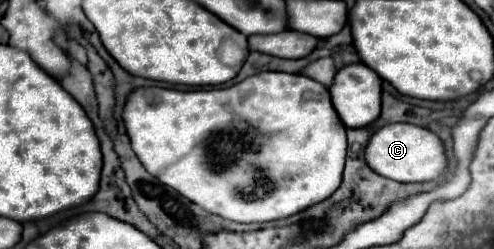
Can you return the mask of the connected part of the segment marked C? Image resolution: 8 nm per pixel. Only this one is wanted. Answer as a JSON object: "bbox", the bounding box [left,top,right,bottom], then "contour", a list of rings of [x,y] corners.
{"bbox":[365,123,447,183],"contour":[[[391,123],[381,127],[369,139],[369,145],[365,149],[365,159],[375,173],[401,183],[435,181],[447,171],[447,155],[445,155],[443,141],[433,131],[411,123]]]}

